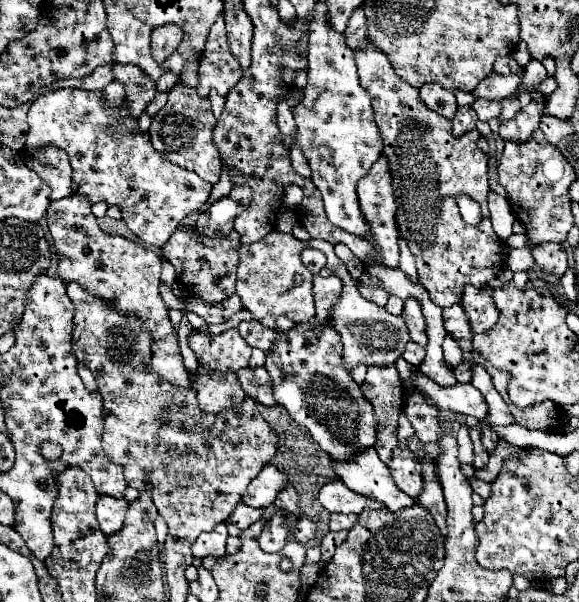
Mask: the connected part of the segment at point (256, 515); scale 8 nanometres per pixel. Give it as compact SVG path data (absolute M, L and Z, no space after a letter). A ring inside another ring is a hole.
M239 504L239 506L235 506L231 518L227 518L225 522L227 522L227 524L235 524L237 528L245 530L245 528L251 526L253 522L257 522L261 516L263 516L263 508L251 508L251 506Z

